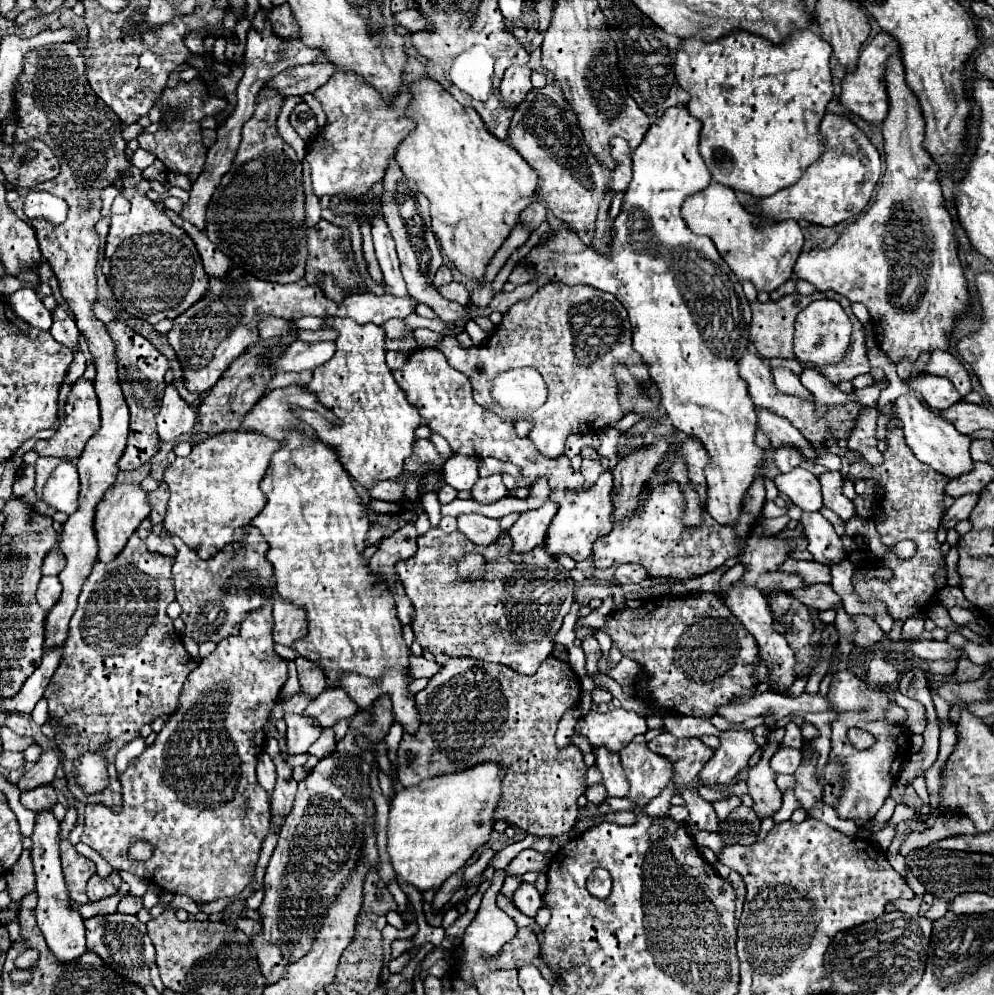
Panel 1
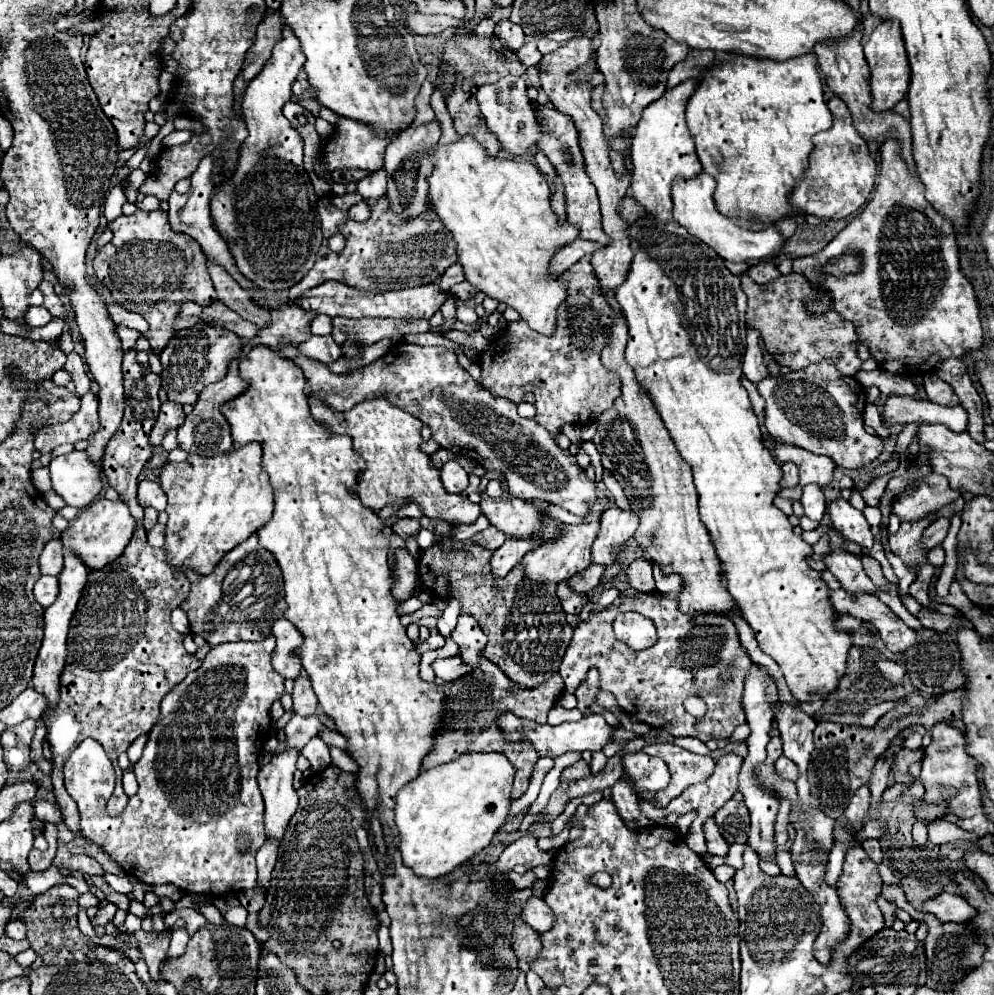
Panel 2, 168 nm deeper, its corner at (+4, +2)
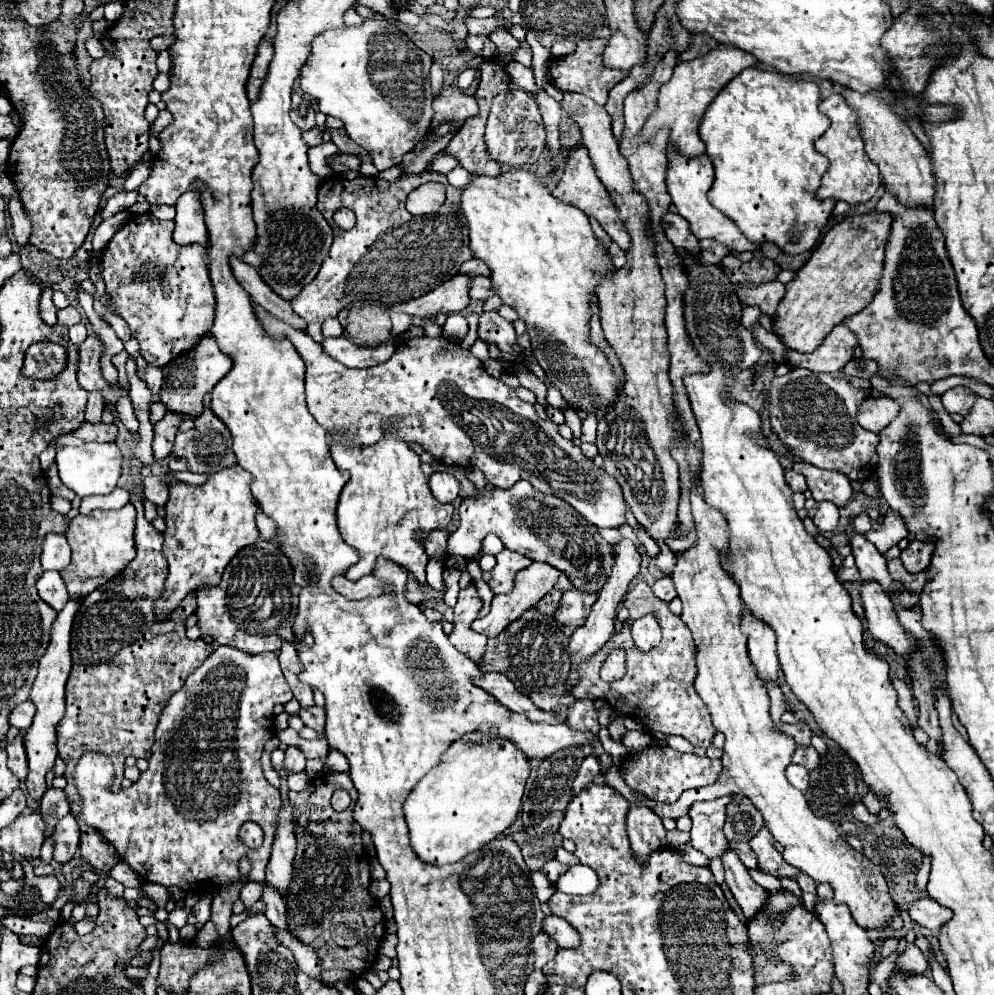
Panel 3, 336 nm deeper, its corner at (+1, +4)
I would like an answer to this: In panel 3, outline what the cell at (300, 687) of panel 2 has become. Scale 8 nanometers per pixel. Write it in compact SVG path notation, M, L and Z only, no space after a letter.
M307 707L307 709L301 709L299 711L299 717L301 721L311 727L311 729L317 729L317 731L323 731L325 729L325 711L319 709L319 707Z

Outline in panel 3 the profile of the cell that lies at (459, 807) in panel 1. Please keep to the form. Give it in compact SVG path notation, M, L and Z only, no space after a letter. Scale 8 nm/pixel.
M485 725L483 729L465 735L463 741L477 741L479 745L467 747L463 741L455 743L447 751L447 759L435 765L407 795L403 803L403 811L405 811L409 835L411 835L411 847L423 863L447 865L447 863L461 861L465 855L485 847L489 841L497 839L499 835L505 833L507 827L513 825L519 813L523 789L525 789L531 767L529 767L529 759L523 753L519 753L519 749L509 739L493 737L493 733L495 729L491 731Z

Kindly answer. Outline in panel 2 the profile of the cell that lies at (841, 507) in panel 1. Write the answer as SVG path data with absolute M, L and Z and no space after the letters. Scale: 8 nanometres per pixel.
M836 499L830 503L828 507L830 511L830 519L834 523L834 529L846 539L852 541L856 545L860 545L862 549L872 549L874 545L874 537L870 531L870 525L866 521L866 517L862 515L862 511L854 509L848 501L844 499Z

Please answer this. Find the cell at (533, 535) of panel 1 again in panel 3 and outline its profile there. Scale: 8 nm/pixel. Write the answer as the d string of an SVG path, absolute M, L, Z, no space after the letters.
M503 549L501 553L497 553L495 559L497 559L497 565L491 571L489 585L491 585L495 595L497 593L509 593L513 587L515 573L529 567L531 561L529 561L529 557L523 557L515 551L509 551L509 549Z

